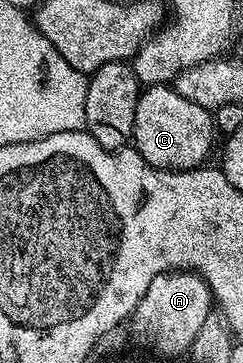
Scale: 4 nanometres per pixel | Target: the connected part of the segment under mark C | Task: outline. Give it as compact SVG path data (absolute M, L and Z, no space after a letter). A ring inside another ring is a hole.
M157 84L147 86L139 93L137 102L137 118L133 118L134 151L141 154L141 158L154 168L166 168L169 172L188 172L190 168L198 168L211 152L211 143L217 137L217 129L212 113L206 108L197 106L197 102L189 102L189 98L181 98L173 86Z

